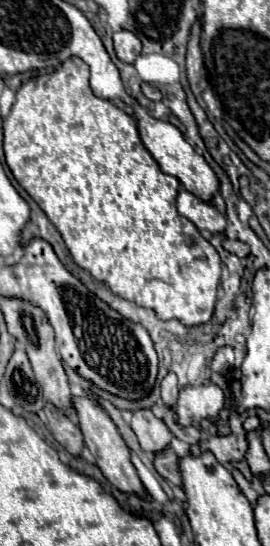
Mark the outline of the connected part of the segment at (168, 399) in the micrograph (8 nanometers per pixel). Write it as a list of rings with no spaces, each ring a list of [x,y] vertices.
[[[168,372],[162,382],[160,382],[160,394],[162,394],[162,402],[166,406],[174,406],[176,398],[178,398],[178,378],[174,372]]]

